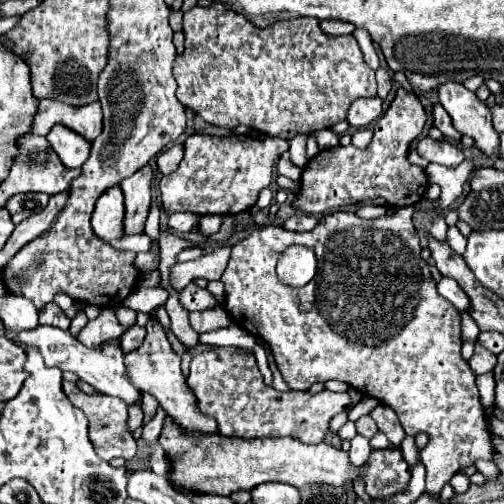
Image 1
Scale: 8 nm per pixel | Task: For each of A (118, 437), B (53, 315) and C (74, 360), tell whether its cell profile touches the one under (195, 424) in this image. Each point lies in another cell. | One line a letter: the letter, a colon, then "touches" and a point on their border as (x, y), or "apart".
A: apart
B: apart
C: touches (127, 374)

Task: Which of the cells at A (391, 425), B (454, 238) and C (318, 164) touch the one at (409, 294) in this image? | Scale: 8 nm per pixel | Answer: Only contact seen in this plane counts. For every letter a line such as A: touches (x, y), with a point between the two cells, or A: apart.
A: touches (396, 415)
B: apart
C: touches (329, 212)

